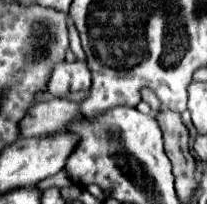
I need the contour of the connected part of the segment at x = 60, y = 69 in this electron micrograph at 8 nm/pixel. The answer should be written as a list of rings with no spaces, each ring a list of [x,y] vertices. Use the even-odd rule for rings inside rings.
[[[60,61],[54,65],[54,71],[48,81],[48,91],[56,97],[66,97],[68,91],[80,91],[90,89],[92,77],[90,69],[86,67],[86,61]]]

